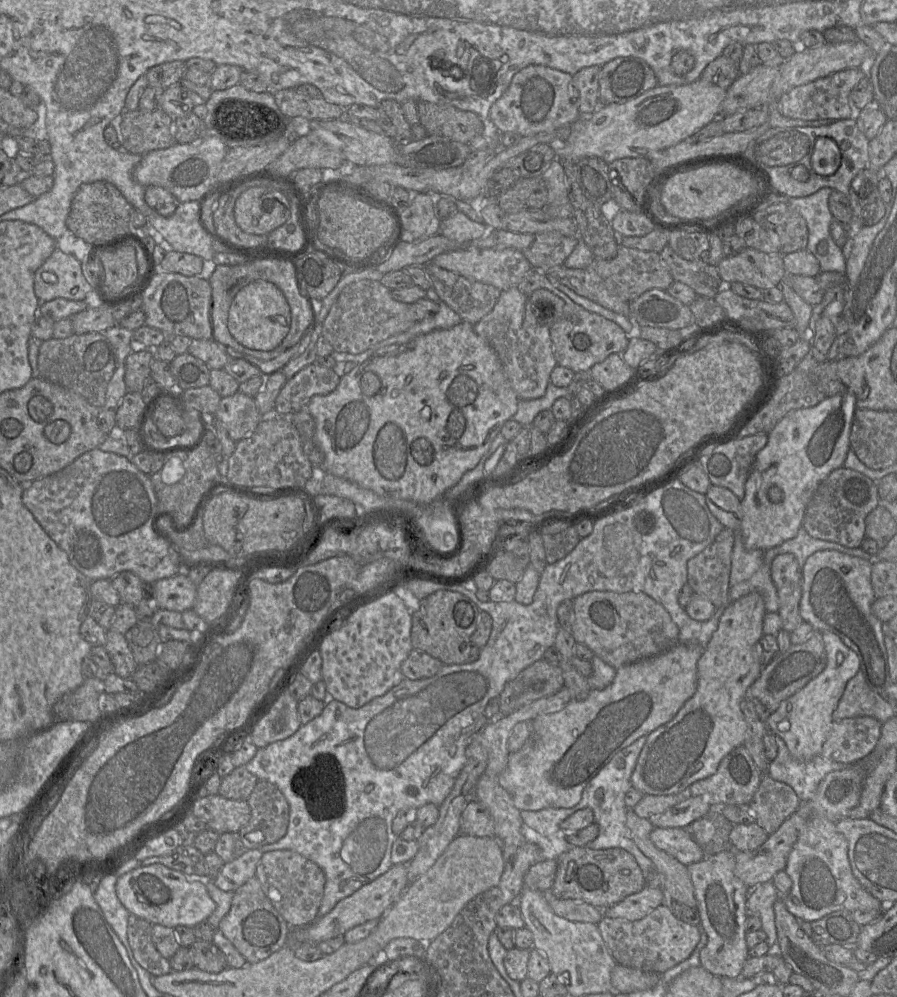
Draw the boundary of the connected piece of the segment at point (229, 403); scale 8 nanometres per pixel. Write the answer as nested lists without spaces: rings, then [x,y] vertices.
[[[237,391],[235,394],[222,397],[213,416],[228,431],[234,441],[250,435],[263,419],[254,397]]]

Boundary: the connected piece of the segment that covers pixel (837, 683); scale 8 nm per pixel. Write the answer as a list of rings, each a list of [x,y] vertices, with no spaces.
[[[825,631],[821,633],[821,636],[827,656],[825,669],[802,689],[782,701],[778,709],[772,712],[765,721],[766,728],[769,732],[782,738],[791,756],[800,761],[808,761],[821,754],[823,743],[831,730],[833,722],[832,714],[844,693],[847,682],[860,670],[860,661],[857,654],[848,648],[836,634]]]

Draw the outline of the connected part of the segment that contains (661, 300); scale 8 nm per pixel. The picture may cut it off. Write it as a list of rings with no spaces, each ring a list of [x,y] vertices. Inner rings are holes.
[[[652,288],[629,302],[632,325],[680,330],[694,323],[689,306],[671,296],[666,290]]]

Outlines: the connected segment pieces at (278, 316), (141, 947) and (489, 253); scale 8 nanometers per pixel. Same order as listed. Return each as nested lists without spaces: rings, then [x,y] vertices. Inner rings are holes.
[[[266,280],[253,281],[235,295],[228,314],[228,330],[243,346],[271,351],[281,344],[291,325],[291,310],[283,292]]]
[[[130,914],[128,918],[127,937],[137,962],[152,976],[162,976],[172,970],[168,959],[156,949],[152,940],[152,924],[140,917]]]
[[[467,246],[441,253],[435,256],[431,262],[469,279],[492,285],[501,291],[517,287],[532,269],[523,253],[514,248],[493,249]]]

